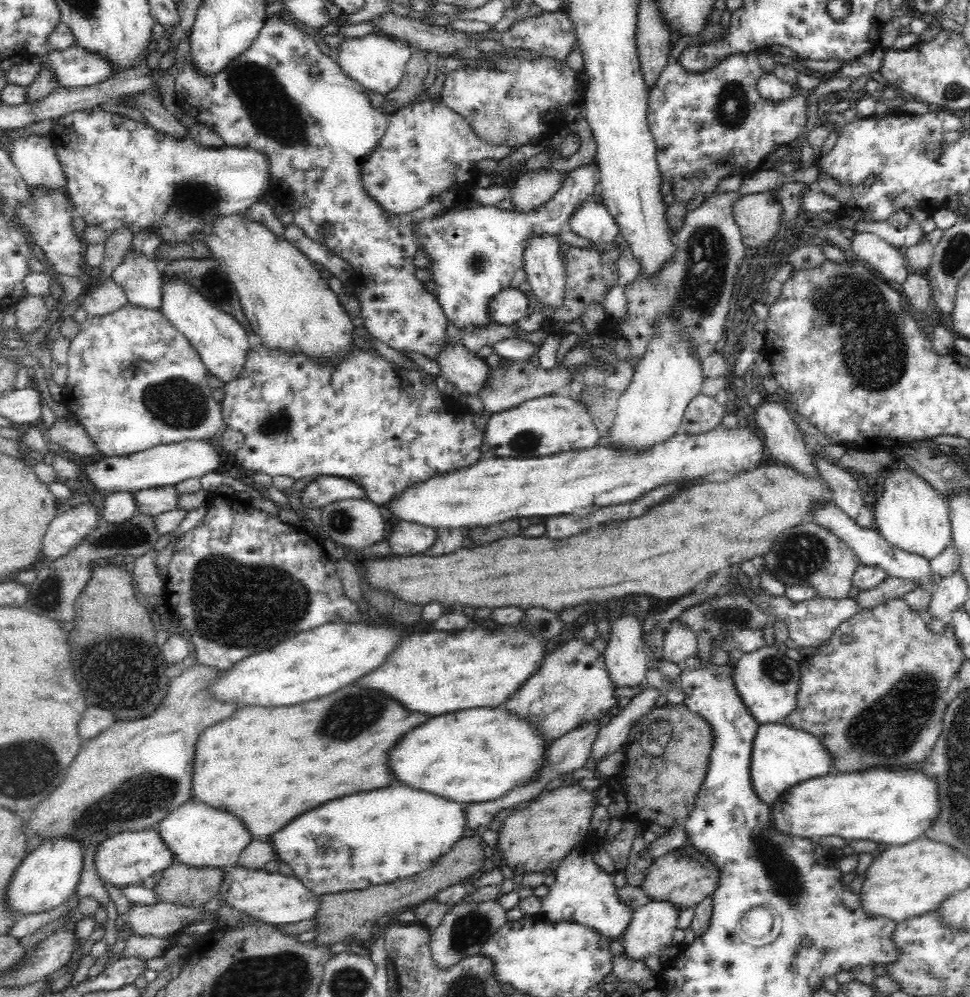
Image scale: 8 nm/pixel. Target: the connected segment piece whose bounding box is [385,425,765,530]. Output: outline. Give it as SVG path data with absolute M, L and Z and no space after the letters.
M723 425L711 429L707 433L678 434L669 437L665 442L659 442L650 449L630 449L626 445L608 444L596 445L589 449L574 449L570 452L554 453L552 456L538 458L502 458L493 455L482 456L473 466L450 472L447 475L436 476L424 483L413 483L403 491L392 503L386 504L389 512L400 521L407 524L424 525L426 528L490 528L505 520L557 517L571 514L576 508L610 507L634 500L650 493L650 490L674 480L696 480L700 476L712 474L714 470L754 471L764 454L763 439L753 430L739 426L727 430Z

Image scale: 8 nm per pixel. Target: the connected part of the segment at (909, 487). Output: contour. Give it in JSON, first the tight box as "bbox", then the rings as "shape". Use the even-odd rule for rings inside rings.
{"bbox":[875,470,953,561],"shape":[[[892,470],[884,480],[884,494],[876,502],[875,530],[891,546],[931,561],[953,545],[950,512],[945,498],[910,470]]]}

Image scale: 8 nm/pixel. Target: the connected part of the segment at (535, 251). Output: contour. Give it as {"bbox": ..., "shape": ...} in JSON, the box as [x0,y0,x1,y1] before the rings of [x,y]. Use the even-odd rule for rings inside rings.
{"bbox":[523,234,566,309],"shape":[[[535,234],[523,254],[530,294],[537,296],[538,303],[547,304],[552,309],[563,303],[565,292],[566,274],[559,247],[561,243],[555,235]]]}

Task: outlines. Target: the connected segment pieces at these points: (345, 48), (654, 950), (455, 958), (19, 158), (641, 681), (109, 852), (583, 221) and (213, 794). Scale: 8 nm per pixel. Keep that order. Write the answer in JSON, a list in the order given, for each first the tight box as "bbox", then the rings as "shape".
[{"bbox":[336,32,412,95],"shape":[[[372,32],[364,37],[344,38],[339,44],[336,63],[342,72],[360,83],[368,91],[386,95],[398,86],[410,58],[412,47],[404,40]]]},{"bbox":[620,901,679,962],"shape":[[[650,901],[637,908],[620,936],[624,956],[635,962],[658,957],[665,946],[672,944],[679,911],[670,901]]]},{"bbox":[430,900,506,970],"shape":[[[498,900],[456,903],[450,907],[444,920],[437,929],[431,931],[430,953],[434,966],[439,970],[450,970],[458,962],[479,955],[488,938],[498,932],[498,928],[506,922],[506,910],[502,908]]]},{"bbox":[11,136,70,198],"shape":[[[26,136],[13,143],[11,161],[32,188],[60,189],[70,198],[67,175],[56,154],[50,136]]]},{"bbox":[603,616,651,688],"shape":[[[622,616],[610,624],[610,638],[603,654],[608,679],[616,688],[644,687],[651,660],[642,644],[642,622],[636,616]]]},{"bbox":[94,826,174,889],"shape":[[[156,826],[154,829],[130,830],[115,834],[104,840],[98,850],[94,852],[94,869],[102,884],[111,884],[115,888],[123,889],[131,884],[142,883],[150,878],[154,872],[163,872],[174,861],[173,853],[165,841],[161,839],[160,832]]]},{"bbox":[567,199,620,247],"shape":[[[595,199],[583,201],[569,218],[567,228],[598,246],[613,247],[620,234],[616,219],[607,206]]]},{"bbox":[190,686,428,840],"shape":[[[348,686],[339,688],[336,692],[332,692],[330,696],[321,696],[322,700],[314,699],[305,703],[295,704],[294,706],[284,706],[284,708],[274,707],[237,707],[232,716],[205,728],[205,731],[198,736],[197,744],[194,747],[193,762],[193,778],[192,791],[190,799],[201,801],[205,805],[212,806],[214,809],[230,808],[230,812],[234,812],[234,816],[240,820],[246,820],[246,828],[250,828],[250,832],[254,832],[254,839],[264,840],[272,836],[274,832],[278,832],[282,826],[286,826],[290,820],[294,820],[296,816],[328,802],[328,800],[336,800],[354,792],[368,792],[374,788],[384,788],[386,784],[393,784],[394,775],[390,774],[386,758],[388,758],[388,750],[412,728],[424,724],[428,720],[426,714],[420,712],[408,712],[406,708],[402,708],[396,700],[386,698],[382,692],[376,690],[368,690],[368,688],[360,688],[360,686]]]}]

